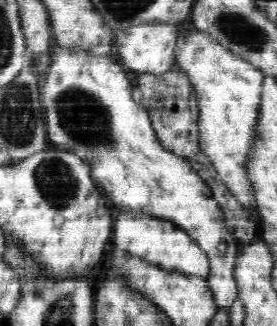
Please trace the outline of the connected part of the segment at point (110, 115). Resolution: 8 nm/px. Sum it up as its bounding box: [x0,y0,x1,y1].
[39,38,238,309]

